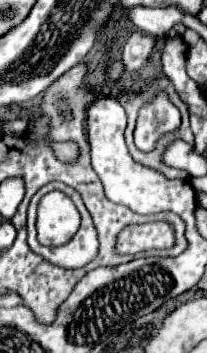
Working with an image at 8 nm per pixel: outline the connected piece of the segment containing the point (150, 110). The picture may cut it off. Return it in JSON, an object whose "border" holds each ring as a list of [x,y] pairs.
{"border":[[[157,95],[151,103],[147,103],[137,117],[135,127],[135,145],[141,151],[153,151],[163,133],[173,133],[181,125],[179,113],[175,113],[175,105],[167,101],[167,95]]]}

